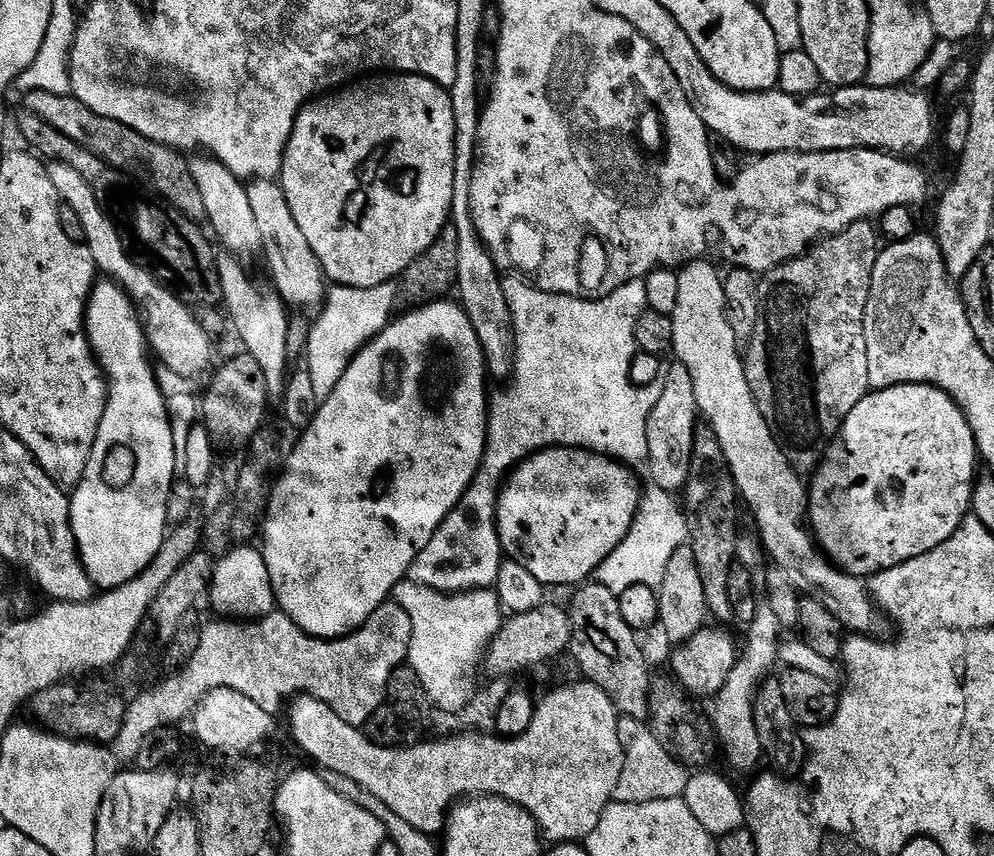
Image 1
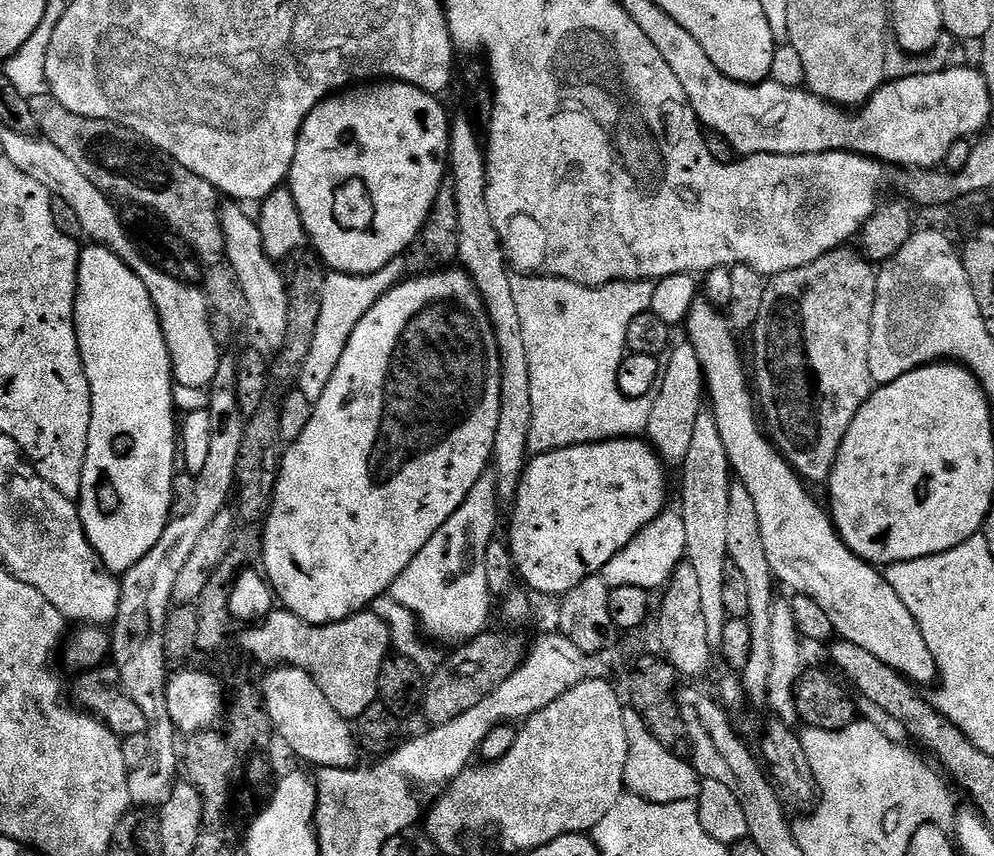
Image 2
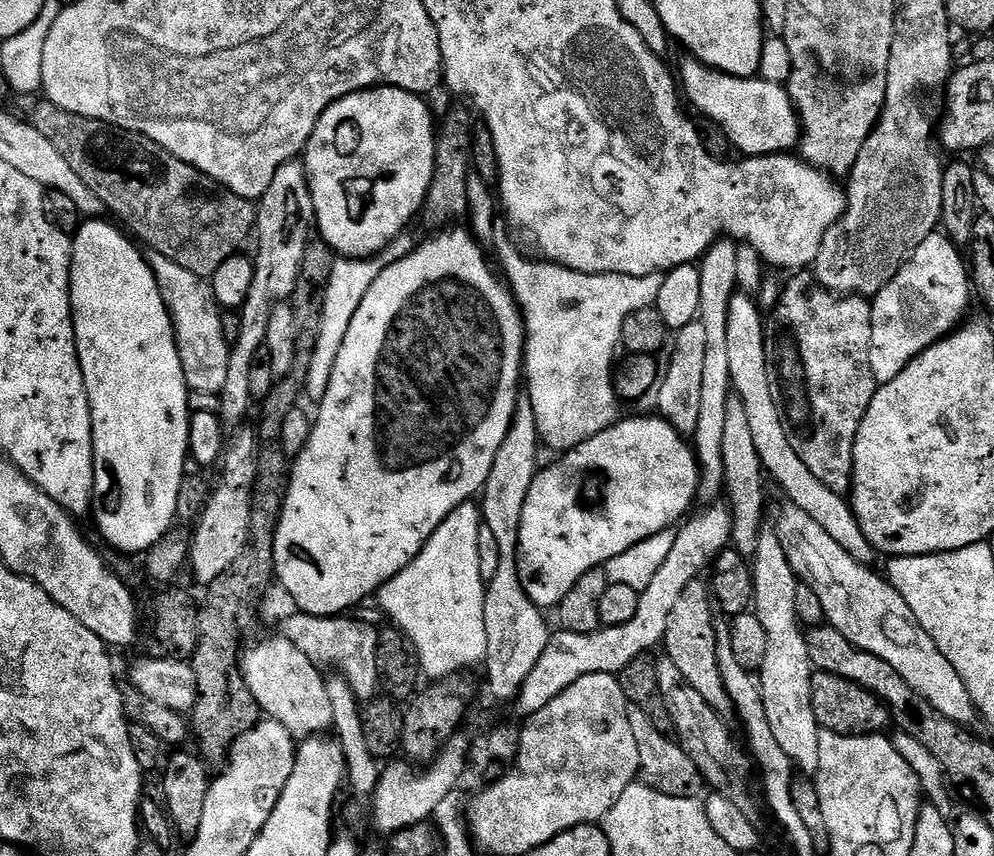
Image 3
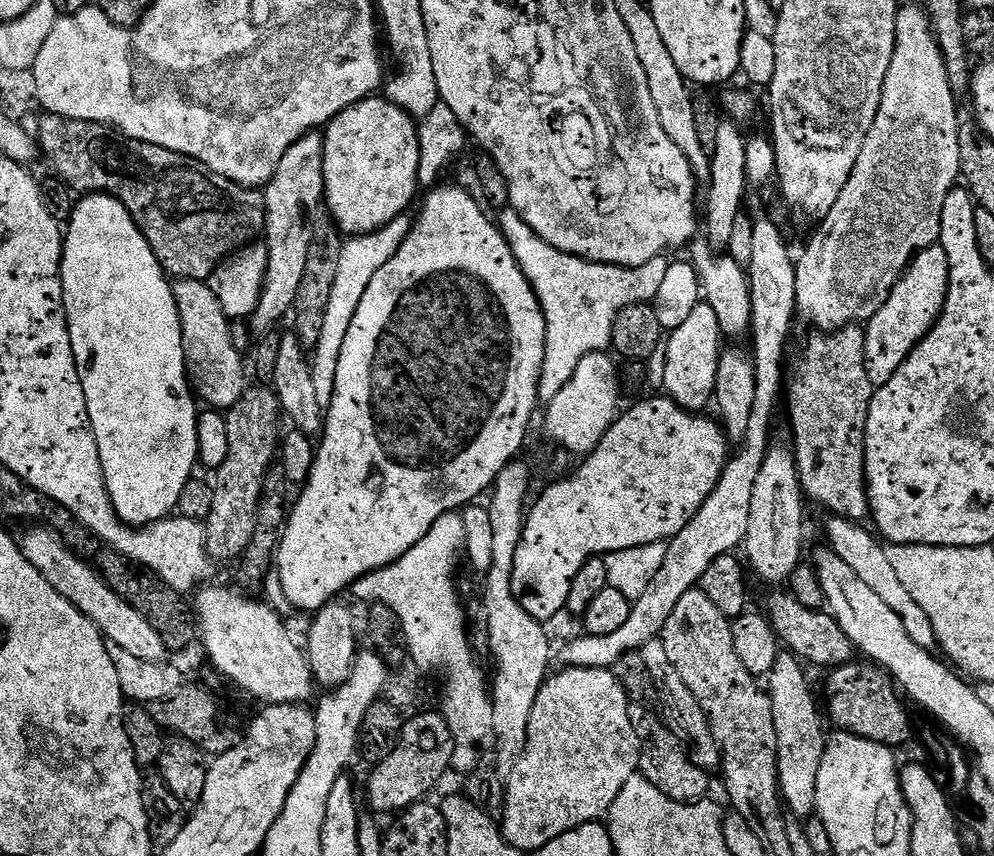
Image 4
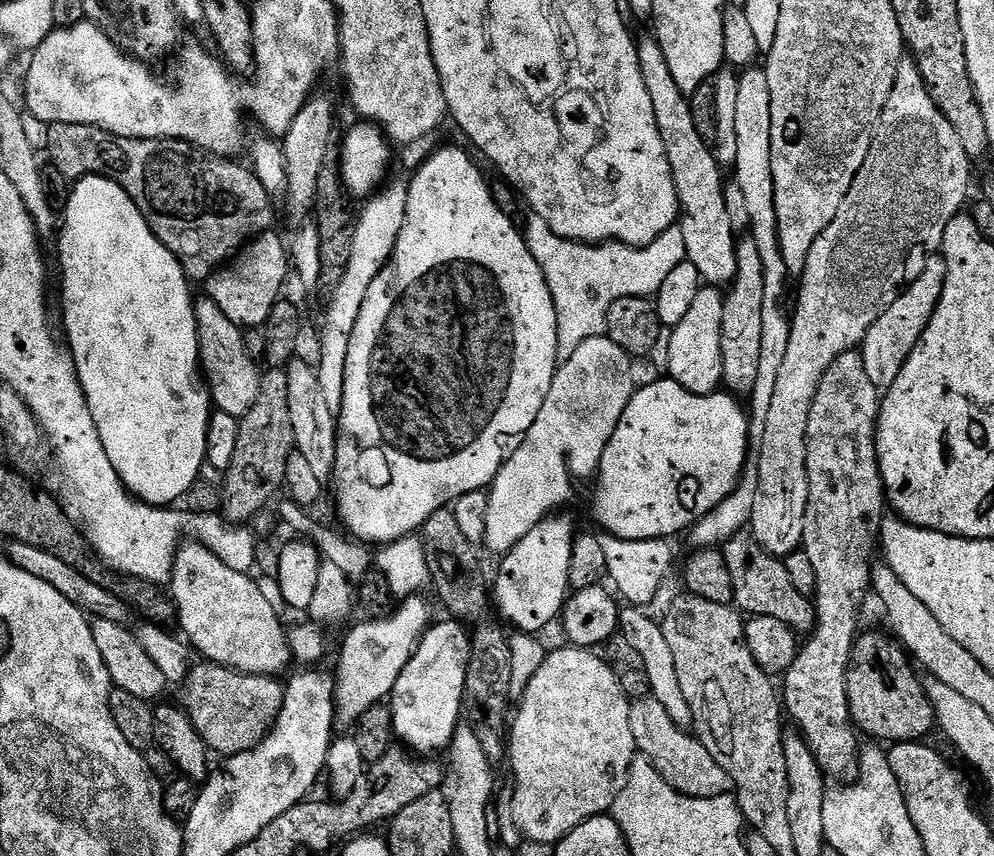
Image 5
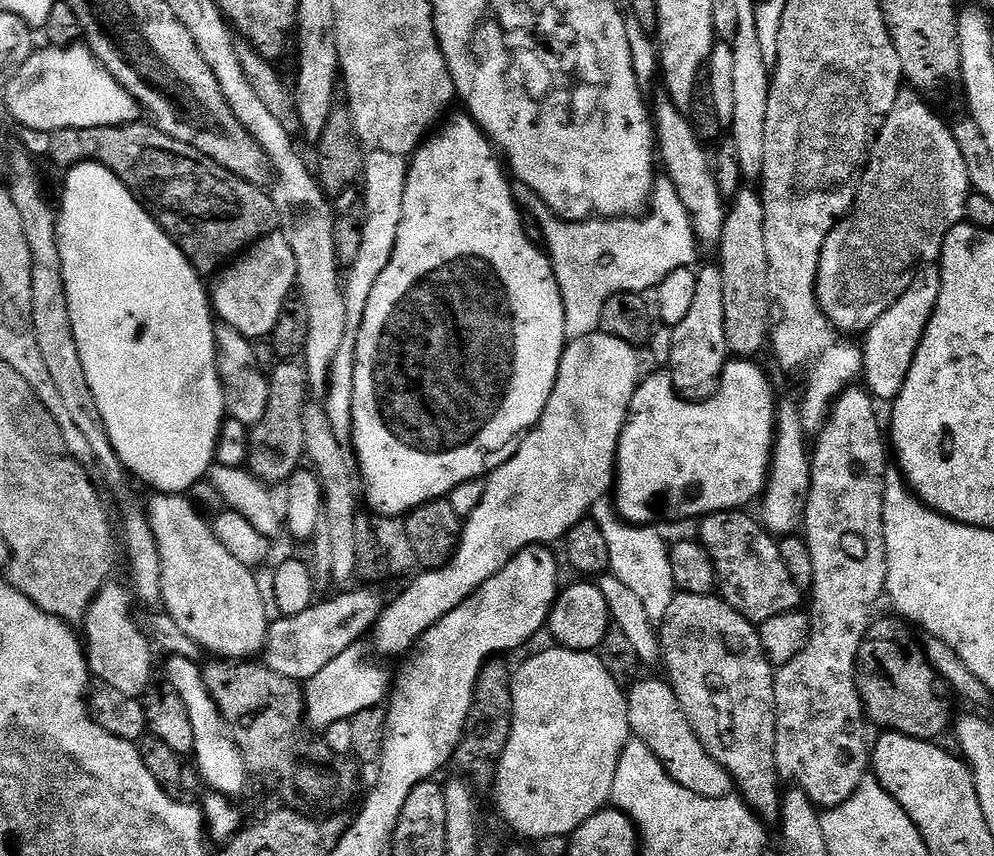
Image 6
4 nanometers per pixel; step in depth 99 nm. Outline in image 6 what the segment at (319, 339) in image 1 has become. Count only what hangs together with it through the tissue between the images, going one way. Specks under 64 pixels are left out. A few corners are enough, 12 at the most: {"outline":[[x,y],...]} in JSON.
{"outline":[[364,158],[364,229],[347,269],[346,335],[325,415],[353,449],[358,330],[394,254],[409,161]]}

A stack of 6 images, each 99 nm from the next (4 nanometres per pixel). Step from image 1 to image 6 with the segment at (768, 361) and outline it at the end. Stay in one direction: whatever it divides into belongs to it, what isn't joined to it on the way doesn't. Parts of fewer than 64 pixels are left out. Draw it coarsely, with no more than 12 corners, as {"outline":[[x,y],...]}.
{"outline":[[877,401],[810,448],[806,650],[774,675],[776,769],[820,810],[870,772],[856,655],[885,595]]}

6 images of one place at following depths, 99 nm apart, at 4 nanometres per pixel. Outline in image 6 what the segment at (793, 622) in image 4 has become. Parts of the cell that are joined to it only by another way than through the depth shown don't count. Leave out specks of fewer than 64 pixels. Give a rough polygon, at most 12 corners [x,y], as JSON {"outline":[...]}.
{"outline":[[744,510],[712,512],[698,539],[720,599],[751,624],[797,611],[777,537]]}

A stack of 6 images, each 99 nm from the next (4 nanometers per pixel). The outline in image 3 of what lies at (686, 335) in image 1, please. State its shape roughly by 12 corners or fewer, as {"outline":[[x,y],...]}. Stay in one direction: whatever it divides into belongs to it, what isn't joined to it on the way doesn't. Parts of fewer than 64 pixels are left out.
{"outline":[[798,506],[776,537],[825,621],[938,714],[978,713],[958,670],[881,573]]}

